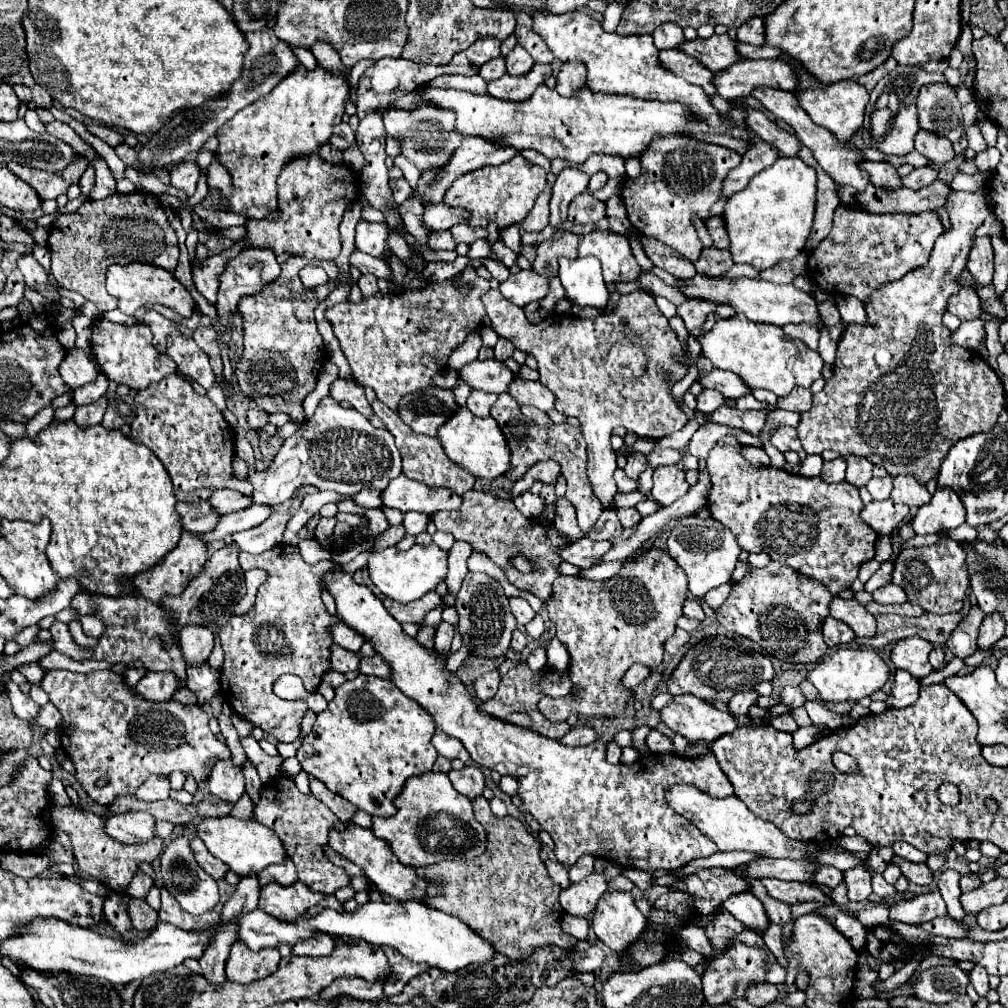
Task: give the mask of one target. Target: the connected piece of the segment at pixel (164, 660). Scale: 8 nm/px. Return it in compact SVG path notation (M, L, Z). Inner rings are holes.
M77 593L71 601L71 607L77 611L79 617L91 615L103 621L105 633L97 639L95 647L81 647L71 631L69 623L59 623L55 621L51 625L51 635L55 641L55 649L73 661L107 661L107 663L125 663L131 665L135 659L139 659L147 671L171 671L175 677L181 681L181 687L187 687L187 675L185 675L185 663L181 661L181 651L179 645L173 645L169 641L169 617L165 617L165 611L143 597L101 597L95 593ZM105 655L105 657L103 657Z

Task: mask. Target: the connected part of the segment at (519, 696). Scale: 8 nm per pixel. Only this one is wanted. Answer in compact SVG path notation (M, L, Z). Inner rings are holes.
M519 663L515 665L513 669L509 669L507 675L503 675L503 681L499 685L501 689L497 691L497 695L491 699L491 701L485 701L485 703L479 703L479 711L491 715L491 717L497 717L501 721L507 721L511 725L517 725L517 727L525 727L525 729L531 729L543 737L549 737L549 739L561 739L571 727L567 723L551 723L549 719L545 719L539 709L537 709L537 701L543 697L543 695L551 695L551 697L563 697L565 693L571 691L571 685L569 685L569 677L565 677L565 671L555 671L555 669L549 669L549 667L543 667L539 673L533 675L533 671L525 665L525 663Z

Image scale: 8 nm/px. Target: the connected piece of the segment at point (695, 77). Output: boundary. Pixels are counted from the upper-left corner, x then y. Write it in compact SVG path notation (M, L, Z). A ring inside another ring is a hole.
M667 49L659 53L659 61L661 67L669 69L675 75L683 75L689 81L699 83L699 87L703 87L703 91L707 91L707 95L715 95L713 87L709 85L709 77L713 77L713 73L709 69L705 69L701 63L697 63L693 57L677 51L677 49Z

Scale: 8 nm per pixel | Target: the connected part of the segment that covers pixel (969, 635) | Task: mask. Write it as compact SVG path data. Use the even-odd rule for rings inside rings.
M971 609L971 613L959 623L959 627L947 639L947 647L951 649L951 653L955 657L965 659L977 651L977 631L985 617L983 611L981 611L981 615L977 615L979 611L981 609Z

